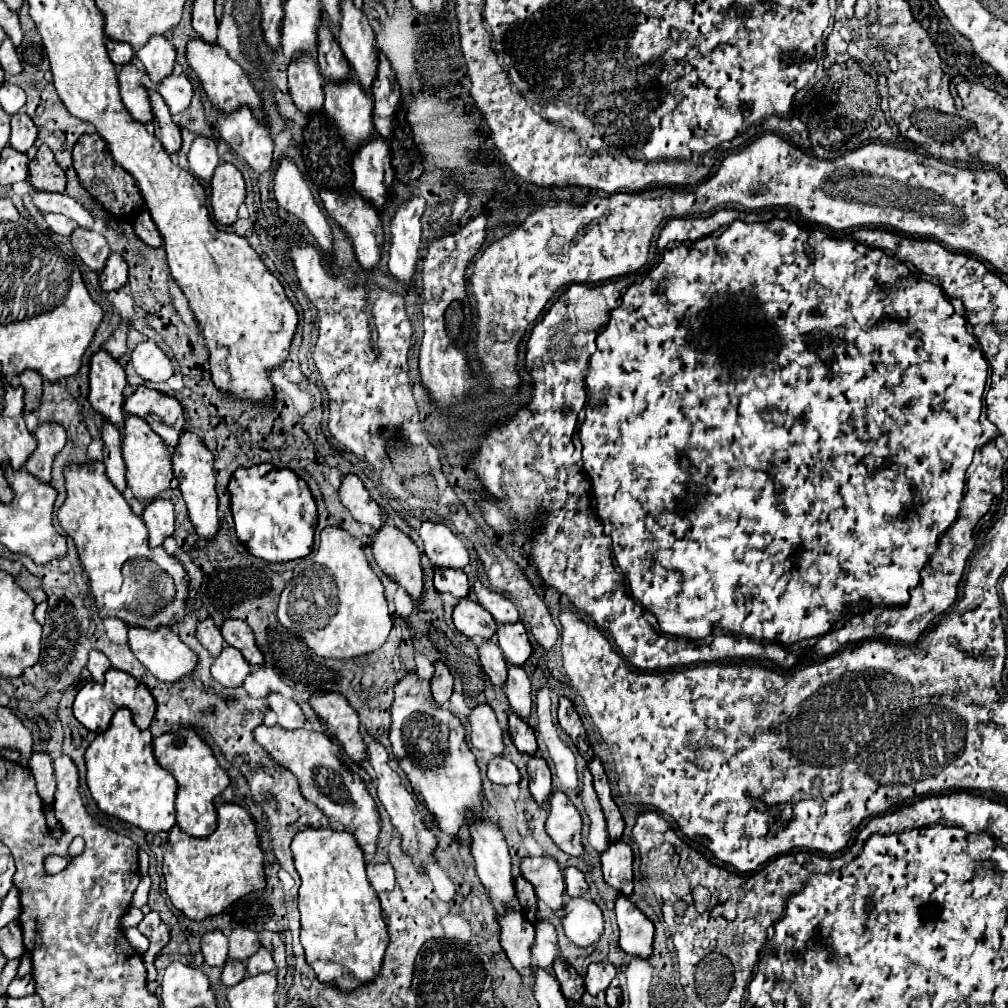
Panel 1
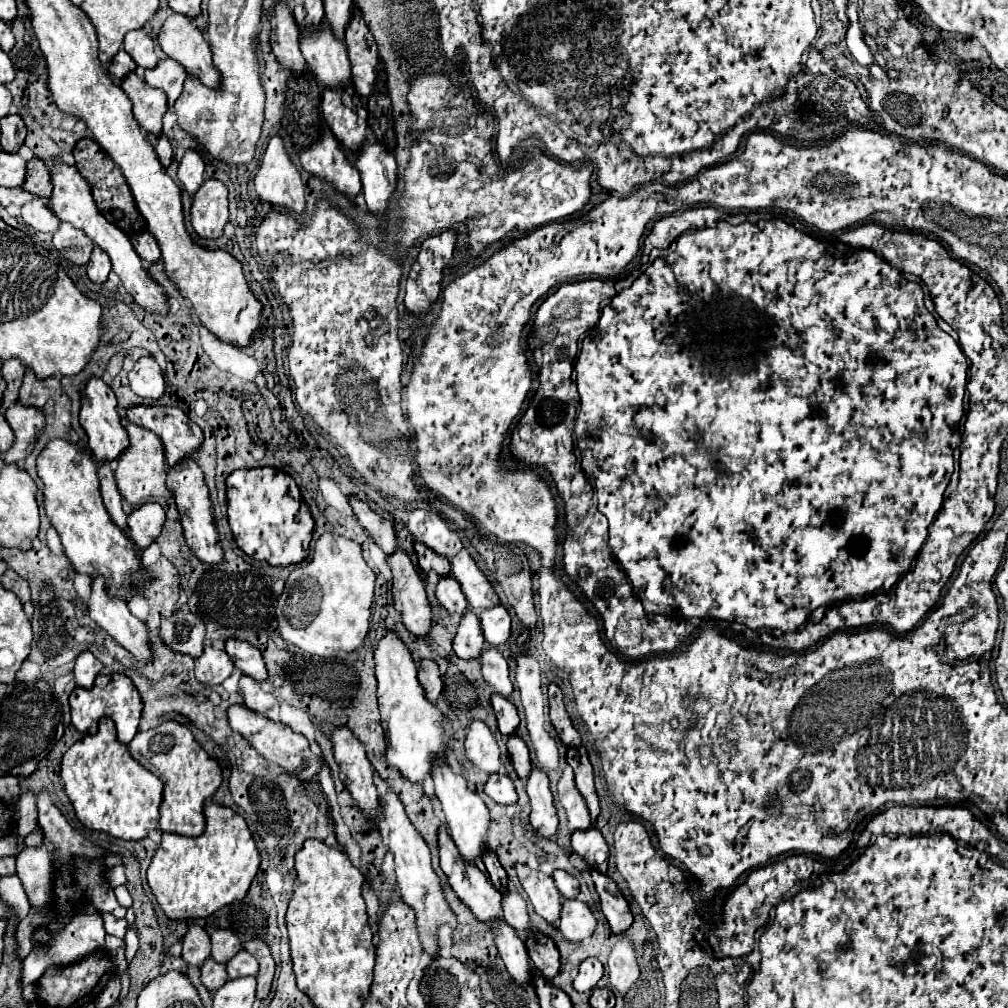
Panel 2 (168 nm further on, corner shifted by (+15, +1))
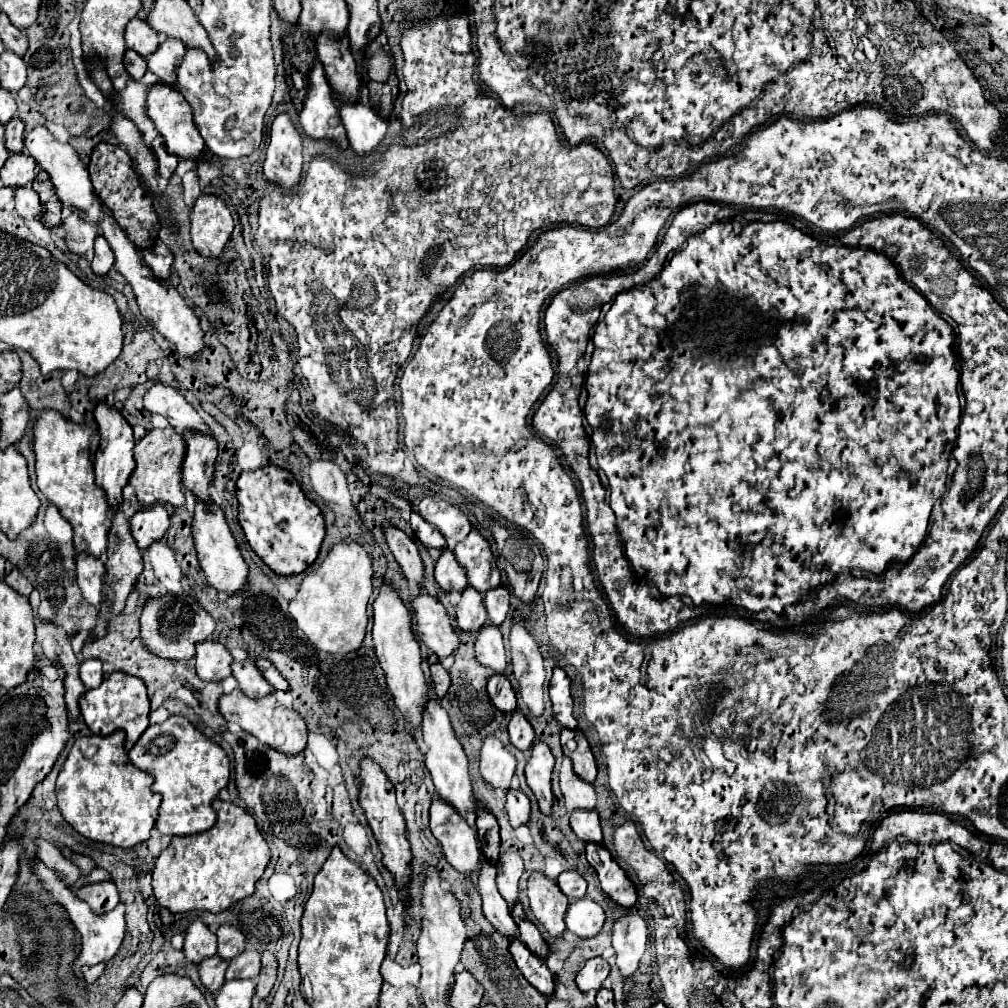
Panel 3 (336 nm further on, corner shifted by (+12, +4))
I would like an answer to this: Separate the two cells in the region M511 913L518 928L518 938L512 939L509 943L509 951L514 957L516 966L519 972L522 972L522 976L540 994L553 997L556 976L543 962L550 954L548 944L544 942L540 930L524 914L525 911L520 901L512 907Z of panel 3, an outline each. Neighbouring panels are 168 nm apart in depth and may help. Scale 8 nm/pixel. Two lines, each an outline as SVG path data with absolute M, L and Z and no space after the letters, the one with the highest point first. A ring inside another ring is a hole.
M520 901L512 907L511 913L513 920L516 921L520 942L526 945L530 952L536 954L538 958L541 958L543 961L546 960L550 954L548 952L548 944L544 942L544 938L540 935L540 930L524 914L525 911Z
M518 938L510 941L509 951L514 957L519 972L522 972L522 976L528 980L529 984L536 988L540 994L553 997L556 976L548 970L549 968L543 960L530 952L529 948L520 942Z

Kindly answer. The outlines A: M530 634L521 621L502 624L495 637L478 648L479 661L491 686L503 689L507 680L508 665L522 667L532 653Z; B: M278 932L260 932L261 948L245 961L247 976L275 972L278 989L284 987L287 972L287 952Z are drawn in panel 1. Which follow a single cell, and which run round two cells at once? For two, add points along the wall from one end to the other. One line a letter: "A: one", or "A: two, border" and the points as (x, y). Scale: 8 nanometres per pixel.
A: two, border (494, 638), (503, 658), (509, 664)
B: two, border (261, 947), (265, 947), (269, 951), (275, 965), (275, 971)

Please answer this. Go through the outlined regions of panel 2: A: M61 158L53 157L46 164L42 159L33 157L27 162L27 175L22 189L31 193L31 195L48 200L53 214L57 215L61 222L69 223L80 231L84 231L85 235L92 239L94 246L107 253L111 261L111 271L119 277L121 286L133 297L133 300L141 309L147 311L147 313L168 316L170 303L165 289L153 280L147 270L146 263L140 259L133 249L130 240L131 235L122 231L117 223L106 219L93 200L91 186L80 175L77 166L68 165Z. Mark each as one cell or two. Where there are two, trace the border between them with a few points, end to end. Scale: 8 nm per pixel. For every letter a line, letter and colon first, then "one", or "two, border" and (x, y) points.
A: two, border (47, 164), (52, 184), (49, 200)

